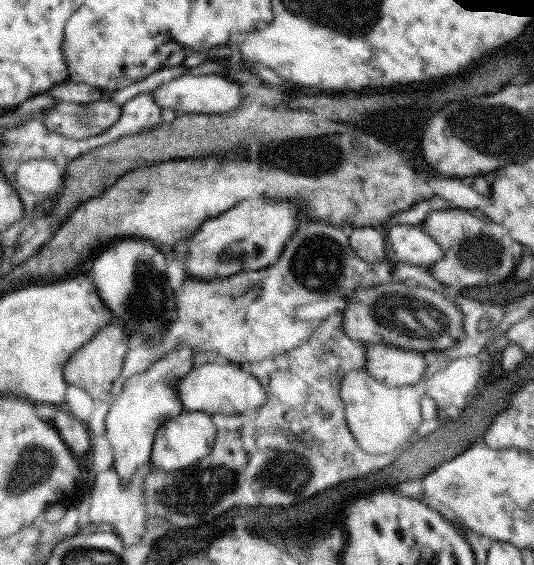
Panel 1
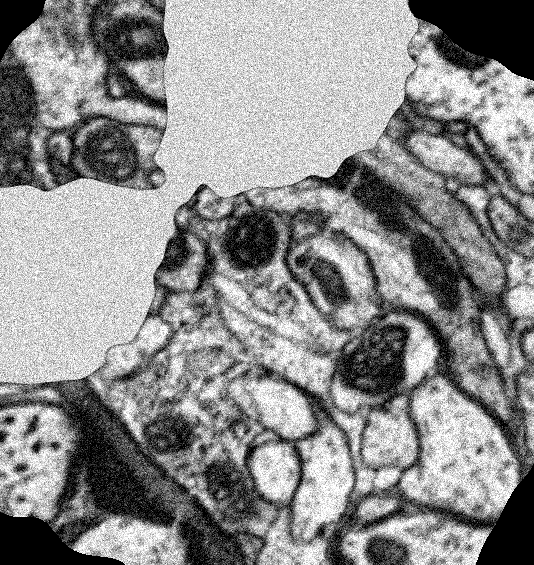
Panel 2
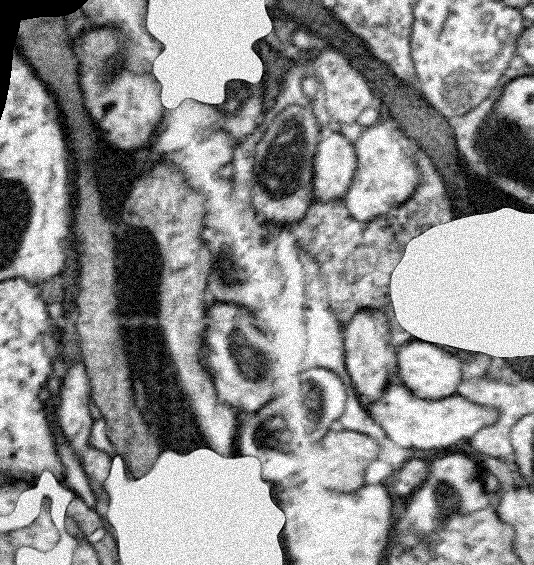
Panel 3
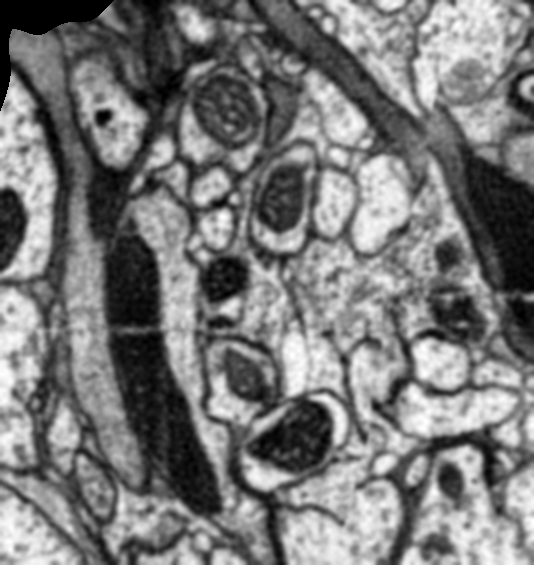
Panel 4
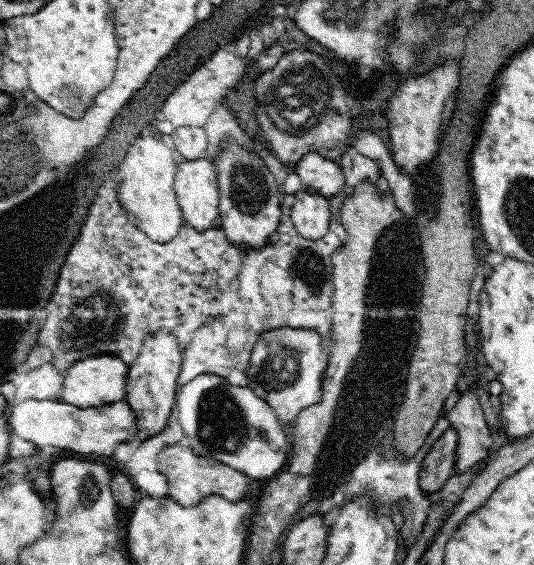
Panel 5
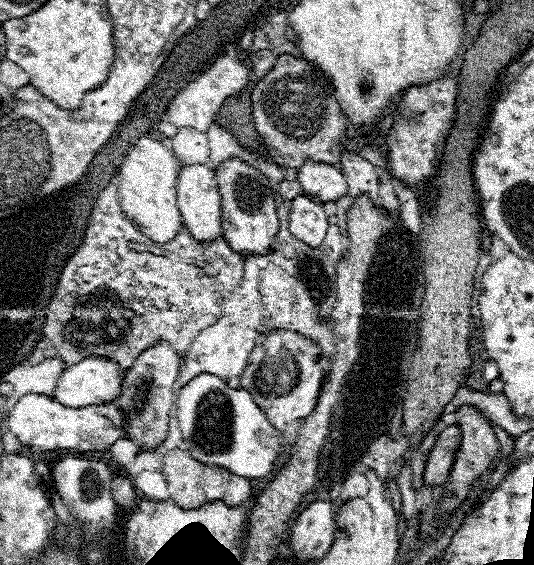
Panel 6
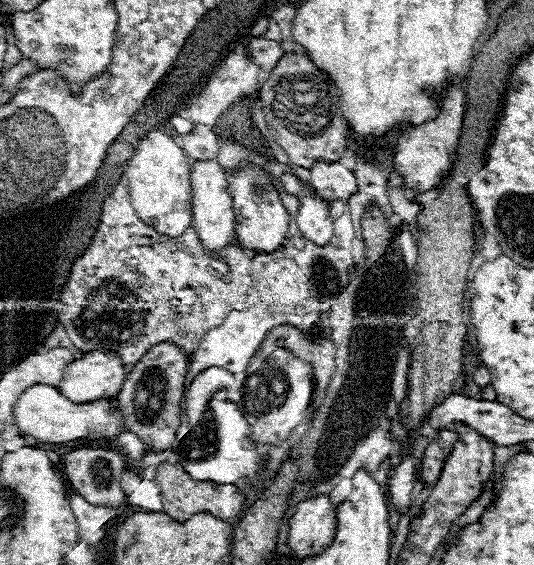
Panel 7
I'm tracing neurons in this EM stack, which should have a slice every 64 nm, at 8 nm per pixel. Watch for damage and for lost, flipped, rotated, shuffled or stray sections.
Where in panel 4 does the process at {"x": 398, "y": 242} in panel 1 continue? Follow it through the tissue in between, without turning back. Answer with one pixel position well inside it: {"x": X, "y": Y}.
{"x": 210, "y": 190}

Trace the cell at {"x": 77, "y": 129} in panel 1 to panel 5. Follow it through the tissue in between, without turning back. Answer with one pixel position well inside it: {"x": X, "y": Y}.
{"x": 436, "y": 467}

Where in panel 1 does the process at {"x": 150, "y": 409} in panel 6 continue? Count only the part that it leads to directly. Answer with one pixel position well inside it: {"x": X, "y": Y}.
{"x": 226, "y": 390}

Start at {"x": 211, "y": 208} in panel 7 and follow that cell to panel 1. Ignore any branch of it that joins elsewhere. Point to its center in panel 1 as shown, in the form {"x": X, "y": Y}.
{"x": 391, "y": 366}

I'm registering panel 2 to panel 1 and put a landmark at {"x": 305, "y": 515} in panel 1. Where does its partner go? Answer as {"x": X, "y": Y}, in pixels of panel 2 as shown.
{"x": 131, "y": 467}

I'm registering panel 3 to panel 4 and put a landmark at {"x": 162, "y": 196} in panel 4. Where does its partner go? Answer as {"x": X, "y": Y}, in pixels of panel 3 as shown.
{"x": 171, "y": 187}

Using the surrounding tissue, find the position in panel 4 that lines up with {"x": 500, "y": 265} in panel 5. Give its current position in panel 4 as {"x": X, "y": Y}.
{"x": 29, "y": 282}

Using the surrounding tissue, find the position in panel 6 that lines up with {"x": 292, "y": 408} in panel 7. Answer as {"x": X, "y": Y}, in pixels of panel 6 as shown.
{"x": 302, "y": 400}

